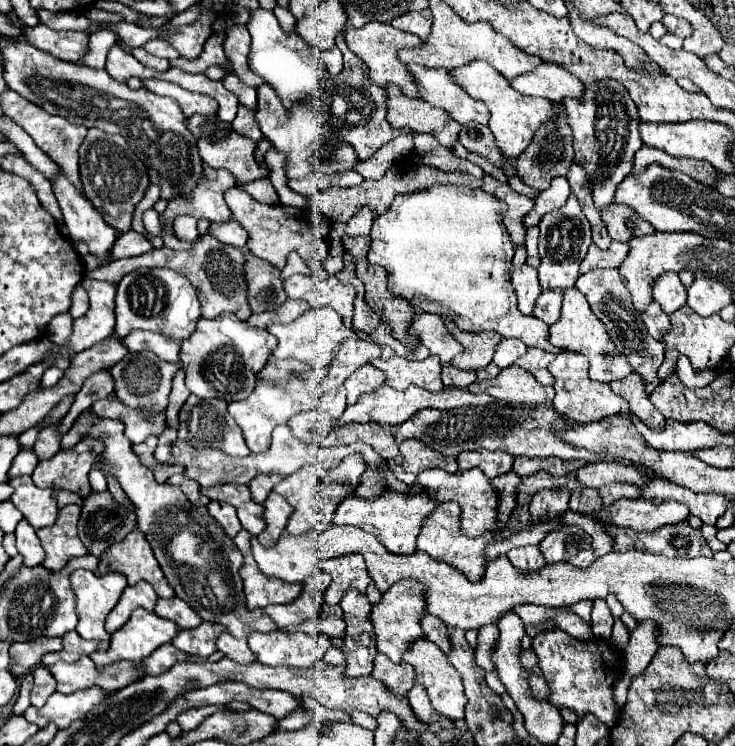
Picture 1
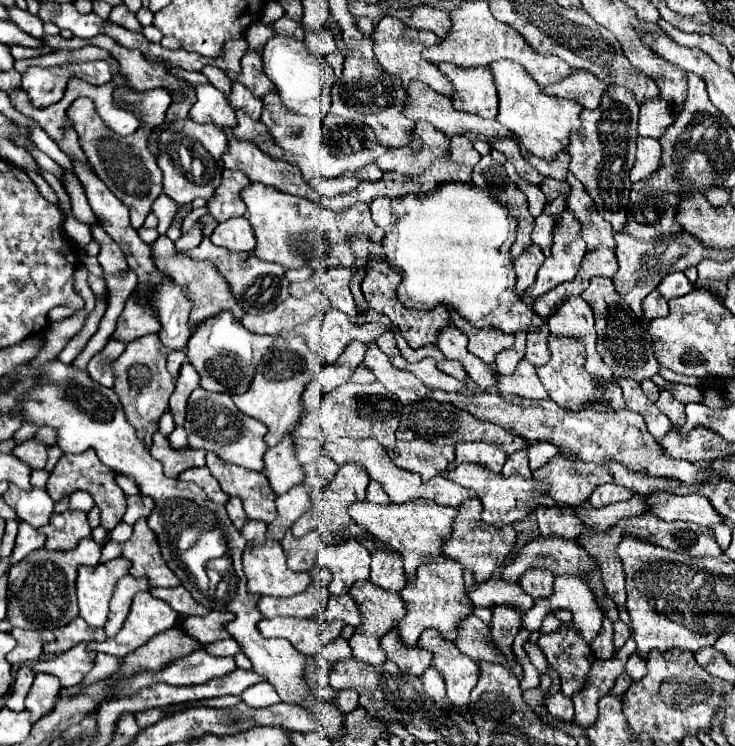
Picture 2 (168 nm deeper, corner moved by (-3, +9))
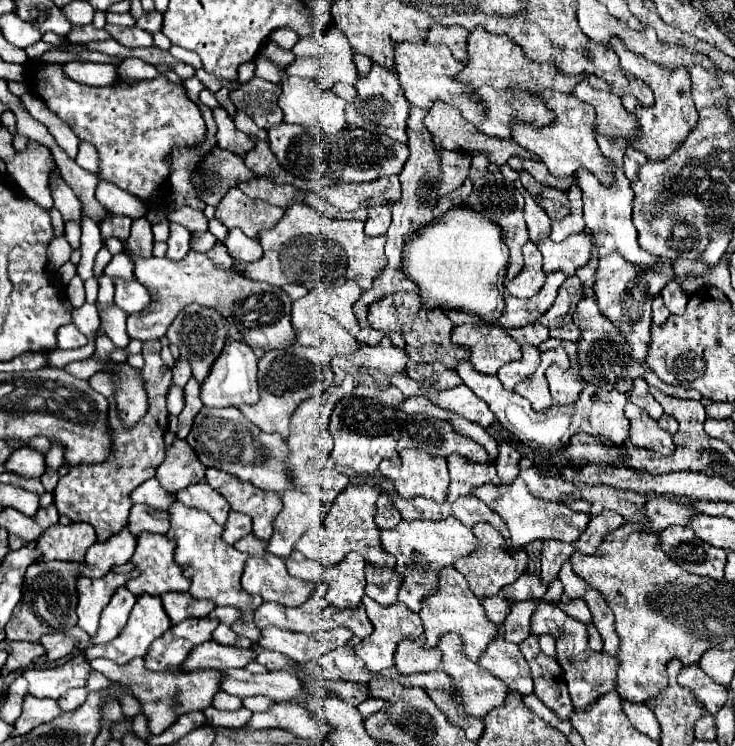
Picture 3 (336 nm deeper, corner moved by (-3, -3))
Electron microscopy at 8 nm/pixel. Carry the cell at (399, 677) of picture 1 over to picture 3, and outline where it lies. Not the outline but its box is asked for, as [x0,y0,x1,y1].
[395,640,441,676]

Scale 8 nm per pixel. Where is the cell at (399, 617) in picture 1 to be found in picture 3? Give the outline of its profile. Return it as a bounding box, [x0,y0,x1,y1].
[419,566,499,662]

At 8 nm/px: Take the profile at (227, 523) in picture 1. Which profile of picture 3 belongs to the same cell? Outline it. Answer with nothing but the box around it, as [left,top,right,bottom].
[223,512,251,544]

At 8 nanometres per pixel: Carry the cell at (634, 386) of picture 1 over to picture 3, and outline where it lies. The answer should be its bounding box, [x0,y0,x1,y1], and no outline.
[625,402,673,454]

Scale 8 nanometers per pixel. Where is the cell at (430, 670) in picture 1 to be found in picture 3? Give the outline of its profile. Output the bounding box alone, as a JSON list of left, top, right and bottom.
[437,634,507,716]

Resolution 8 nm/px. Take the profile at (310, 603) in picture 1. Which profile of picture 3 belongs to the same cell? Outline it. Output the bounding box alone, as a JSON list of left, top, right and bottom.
[253,582,329,632]

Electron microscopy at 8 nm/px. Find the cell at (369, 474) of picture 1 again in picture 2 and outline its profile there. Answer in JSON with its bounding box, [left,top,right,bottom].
[367,480,391,504]

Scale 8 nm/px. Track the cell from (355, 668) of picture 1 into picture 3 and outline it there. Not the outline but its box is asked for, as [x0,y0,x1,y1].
[355,596,423,674]

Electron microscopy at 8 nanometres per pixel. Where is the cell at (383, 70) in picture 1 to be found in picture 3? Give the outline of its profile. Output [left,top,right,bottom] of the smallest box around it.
[395,42,483,124]

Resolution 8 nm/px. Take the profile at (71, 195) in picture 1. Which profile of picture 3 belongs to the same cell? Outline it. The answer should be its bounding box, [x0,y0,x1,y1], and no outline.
[113,278,149,314]

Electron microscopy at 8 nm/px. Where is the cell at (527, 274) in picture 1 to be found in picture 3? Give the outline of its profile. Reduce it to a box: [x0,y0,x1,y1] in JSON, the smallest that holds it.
[505,244,545,298]

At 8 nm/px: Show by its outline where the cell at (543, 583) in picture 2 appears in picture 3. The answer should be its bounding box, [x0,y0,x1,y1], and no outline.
[531,600,619,710]

